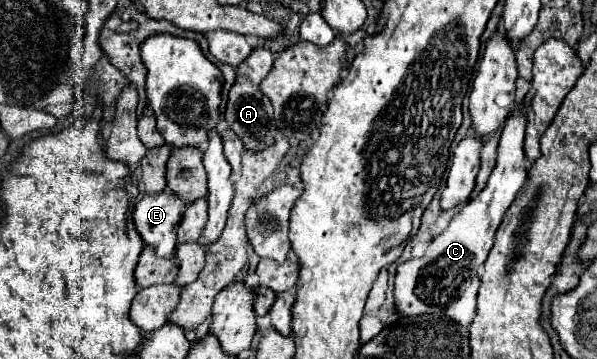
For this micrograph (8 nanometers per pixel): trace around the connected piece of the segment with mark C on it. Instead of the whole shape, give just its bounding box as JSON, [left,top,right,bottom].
[393,105,525,317]

